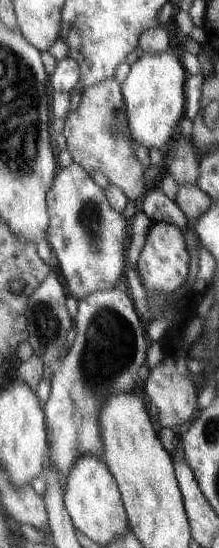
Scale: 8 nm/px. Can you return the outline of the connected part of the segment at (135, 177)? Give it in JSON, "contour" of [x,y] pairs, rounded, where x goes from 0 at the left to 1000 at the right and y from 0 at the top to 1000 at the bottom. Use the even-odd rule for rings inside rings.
{"contour":[[[530,142],[447,150],[374,168],[365,192],[297,219],[283,245],[306,257],[311,277],[342,299],[406,319],[466,316],[511,336],[530,336],[580,365],[621,367],[671,354],[689,330],[658,325],[658,303],[626,288],[621,261],[594,248],[584,212],[557,177],[557,153]]]}

